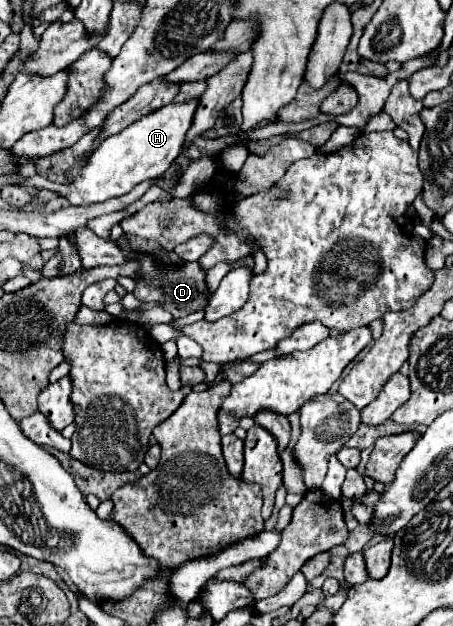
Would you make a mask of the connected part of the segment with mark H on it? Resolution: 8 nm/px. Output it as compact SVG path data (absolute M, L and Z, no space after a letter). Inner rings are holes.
M188 99L184 103L170 103L150 115L144 115L124 131L106 137L100 143L100 147L92 153L80 175L68 185L50 183L40 175L22 177L22 173L18 173L18 183L26 187L48 187L52 191L58 191L72 205L90 205L90 203L106 201L110 197L124 195L126 191L132 191L138 183L152 177L162 177L168 171L172 161L180 155L186 131L192 127L196 109L198 109L198 99Z

